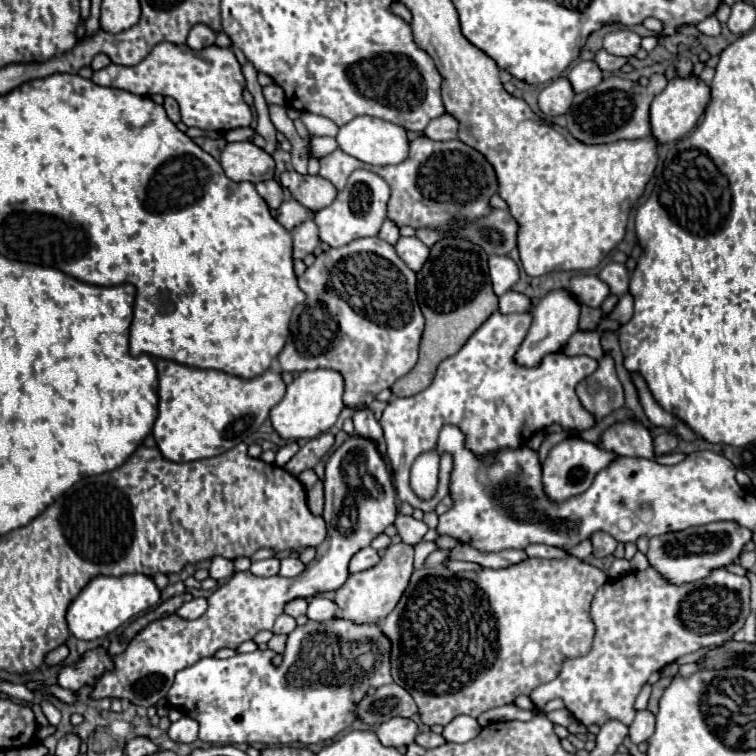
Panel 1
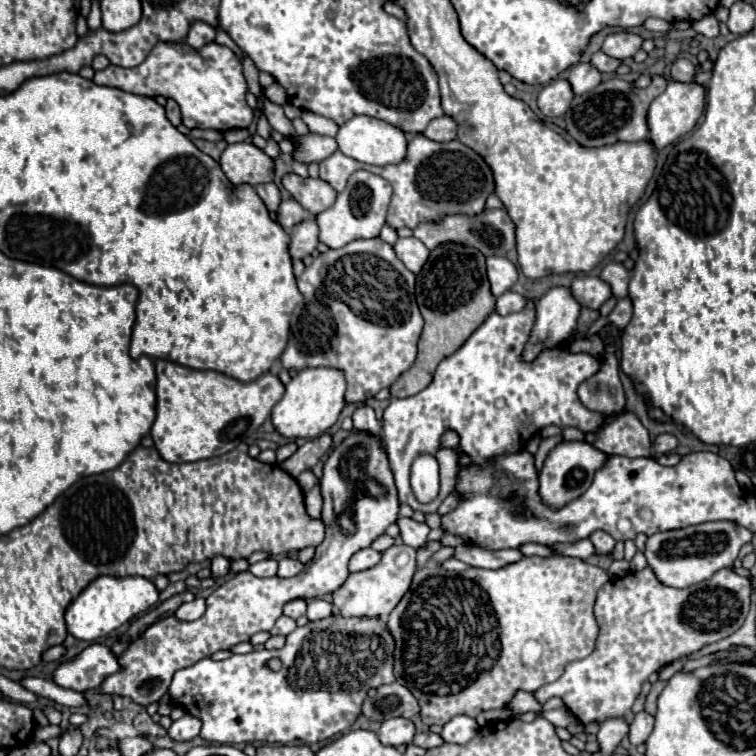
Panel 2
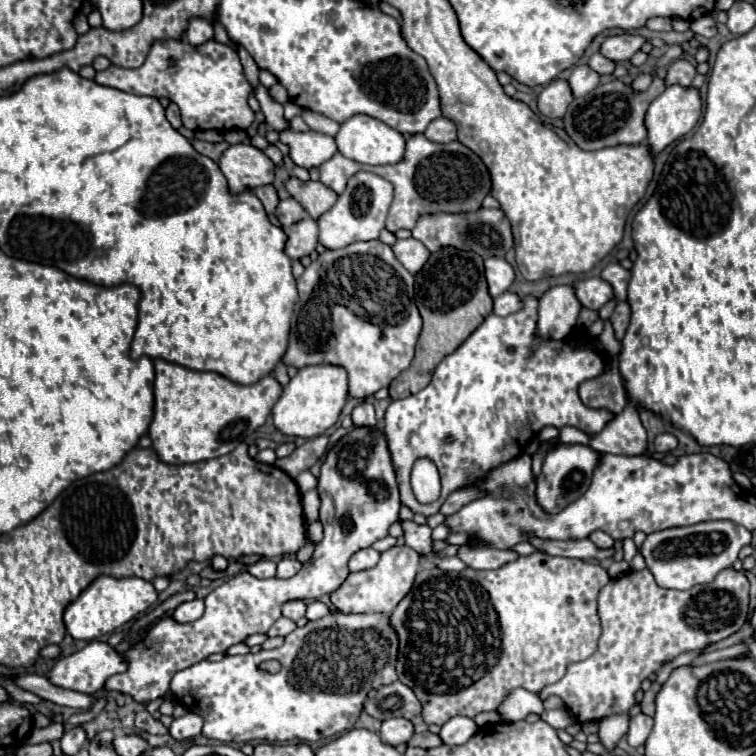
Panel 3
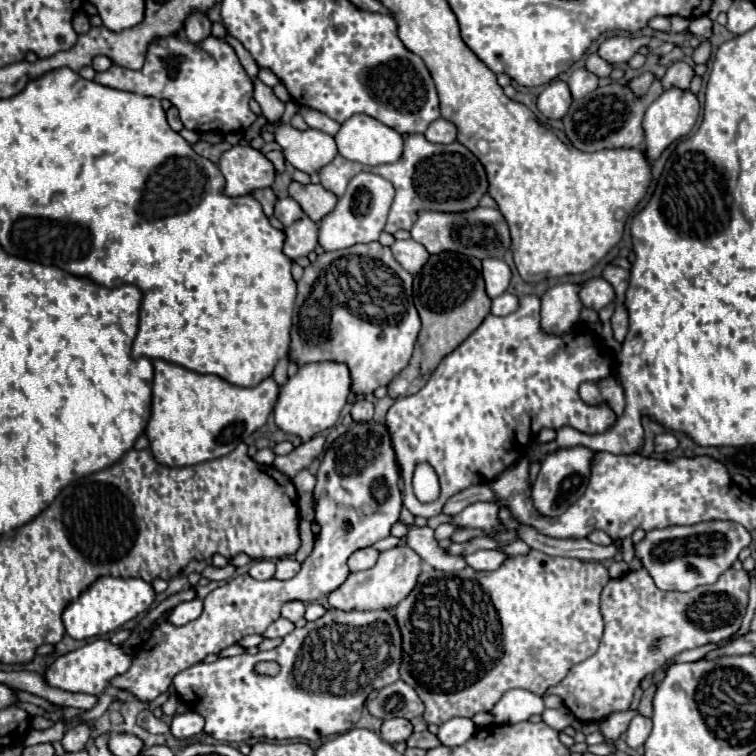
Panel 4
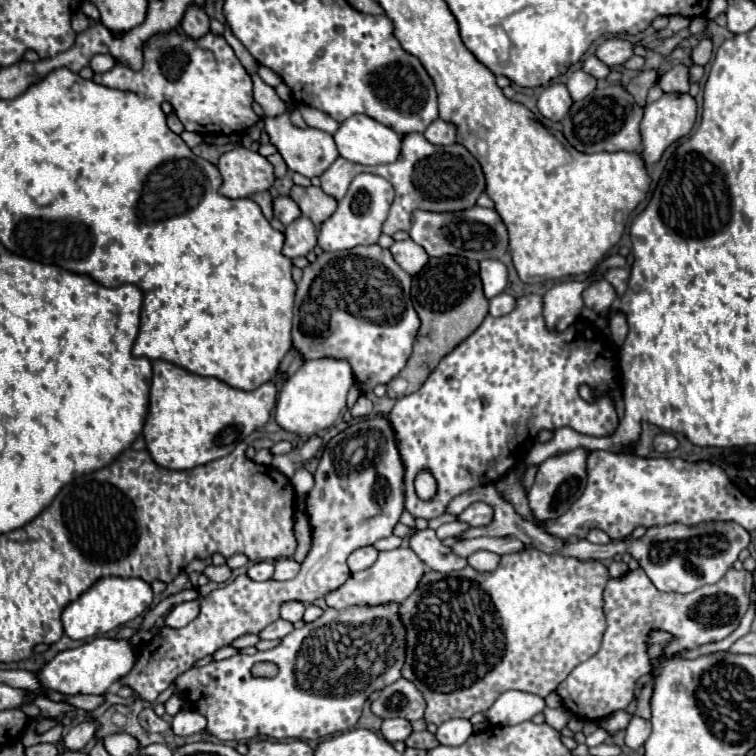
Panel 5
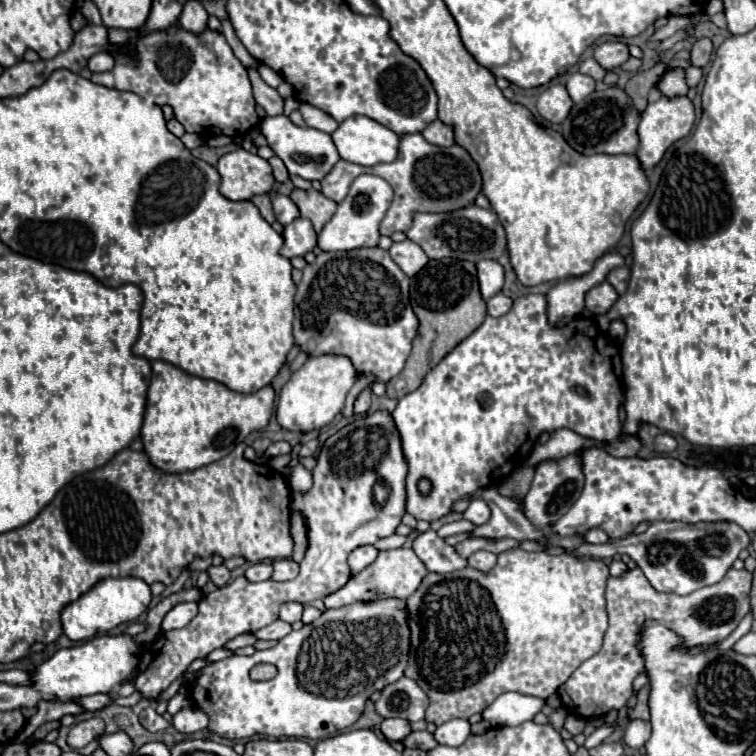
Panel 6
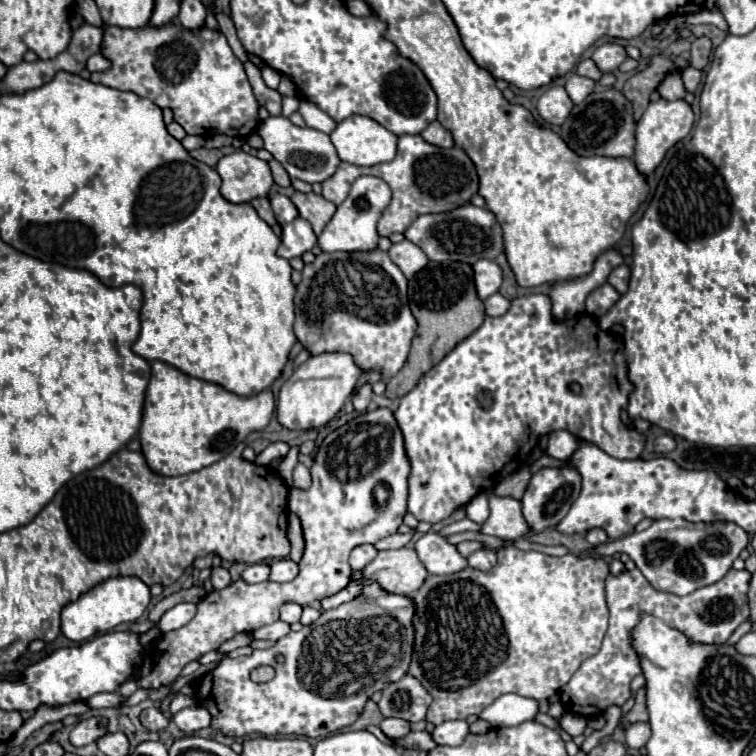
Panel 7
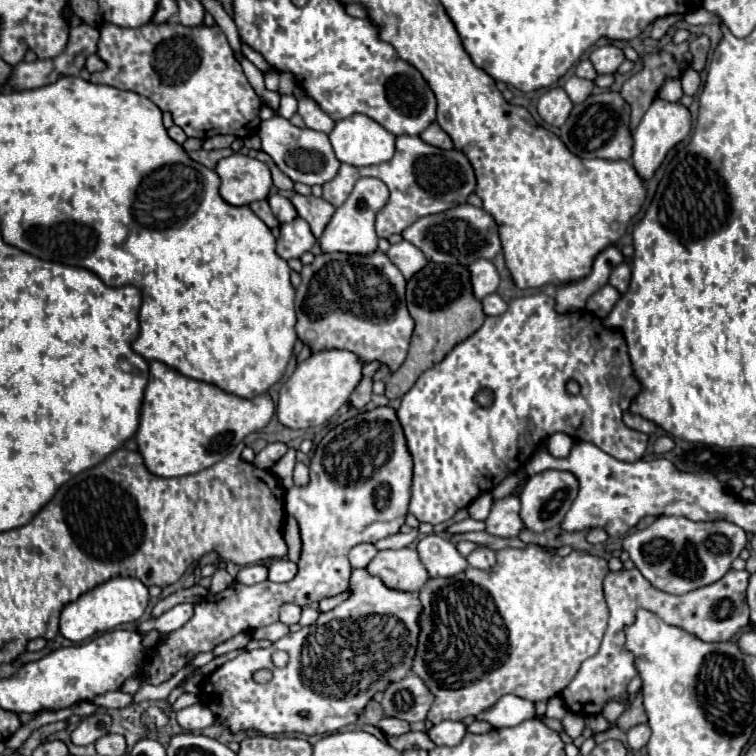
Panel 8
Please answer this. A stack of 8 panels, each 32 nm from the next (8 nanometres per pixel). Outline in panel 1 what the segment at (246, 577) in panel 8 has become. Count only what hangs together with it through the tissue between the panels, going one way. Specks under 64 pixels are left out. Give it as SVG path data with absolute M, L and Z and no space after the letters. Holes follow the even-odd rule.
M268 558L268 560L254 562L250 566L250 572L256 576L274 576L274 574L278 574L278 568L280 568L278 558Z

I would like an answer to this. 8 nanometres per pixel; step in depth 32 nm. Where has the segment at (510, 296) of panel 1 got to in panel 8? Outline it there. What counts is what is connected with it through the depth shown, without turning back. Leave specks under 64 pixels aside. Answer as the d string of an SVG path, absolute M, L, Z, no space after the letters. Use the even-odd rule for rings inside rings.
M490 294L482 300L482 308L484 308L486 316L498 316L506 310L506 302L498 294Z

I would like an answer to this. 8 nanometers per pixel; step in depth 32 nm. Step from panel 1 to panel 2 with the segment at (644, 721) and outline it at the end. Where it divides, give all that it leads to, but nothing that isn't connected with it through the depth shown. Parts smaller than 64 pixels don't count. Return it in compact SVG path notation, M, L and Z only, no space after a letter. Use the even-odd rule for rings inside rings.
M638 712L634 716L634 720L630 722L630 744L632 746L640 746L646 742L646 738L652 734L652 728L654 728L654 718L646 712Z

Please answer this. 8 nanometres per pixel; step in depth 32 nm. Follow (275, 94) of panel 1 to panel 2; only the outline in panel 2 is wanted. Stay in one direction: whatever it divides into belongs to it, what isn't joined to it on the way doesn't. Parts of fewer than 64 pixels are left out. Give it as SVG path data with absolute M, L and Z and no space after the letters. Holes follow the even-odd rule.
M272 84L266 88L266 98L276 102L276 104L286 104L288 96L286 96L286 90L280 86L280 84Z

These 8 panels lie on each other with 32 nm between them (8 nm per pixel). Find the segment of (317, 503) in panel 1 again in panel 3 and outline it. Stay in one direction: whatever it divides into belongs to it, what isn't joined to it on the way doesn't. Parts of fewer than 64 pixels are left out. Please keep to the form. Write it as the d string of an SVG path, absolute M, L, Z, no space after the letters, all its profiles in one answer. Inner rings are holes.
M310 490L302 496L302 512L304 512L304 518L306 522L314 522L316 520L316 512L318 512L318 506L320 506L320 500L316 496L316 490Z

